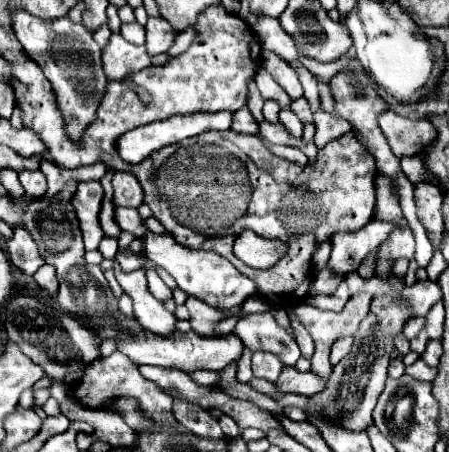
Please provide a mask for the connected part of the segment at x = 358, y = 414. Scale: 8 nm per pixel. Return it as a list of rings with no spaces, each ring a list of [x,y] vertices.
[[[390,292],[384,296],[372,298],[370,312],[360,322],[360,328],[354,336],[350,354],[344,356],[344,360],[340,360],[334,366],[334,376],[330,376],[326,388],[320,394],[316,394],[312,398],[296,396],[296,394],[282,394],[282,392],[276,392],[274,384],[260,380],[260,378],[252,378],[250,386],[266,396],[270,394],[272,400],[278,400],[278,404],[282,408],[286,408],[286,406],[298,406],[302,410],[326,408],[326,414],[332,416],[334,420],[338,420],[344,428],[364,430],[368,424],[372,424],[372,410],[374,410],[376,400],[378,400],[380,392],[384,390],[384,382],[388,378],[388,364],[390,364],[390,354],[394,350],[396,332],[402,332],[406,322],[412,318],[412,316],[408,316],[408,308],[404,308],[404,304],[396,304],[398,294],[400,292]]]

